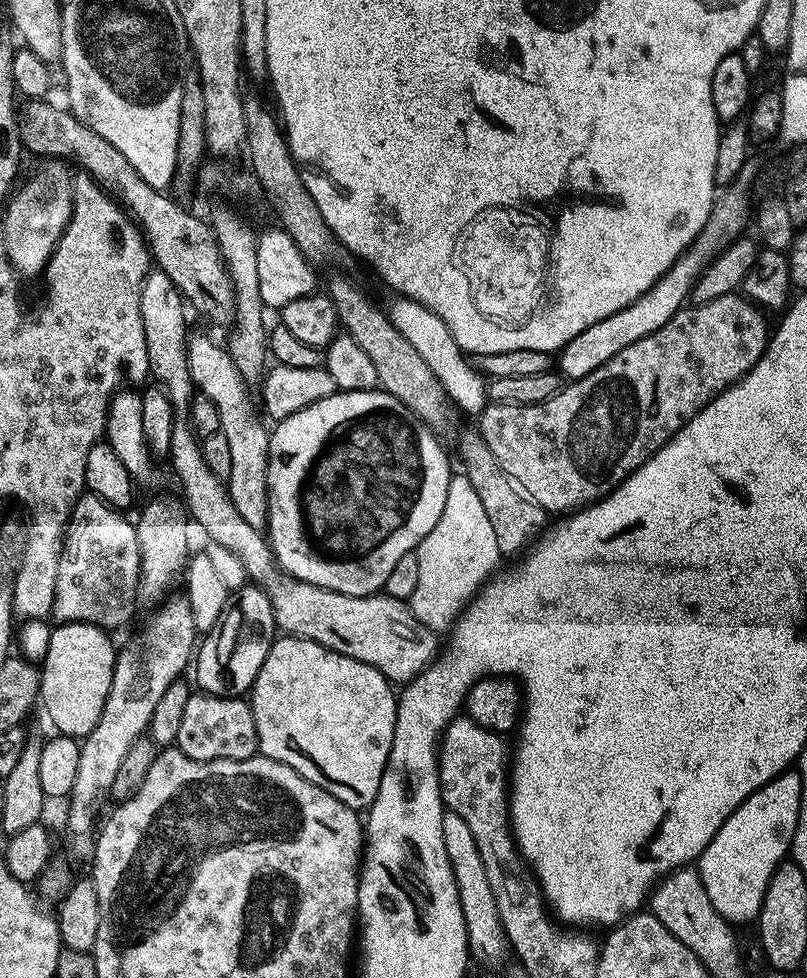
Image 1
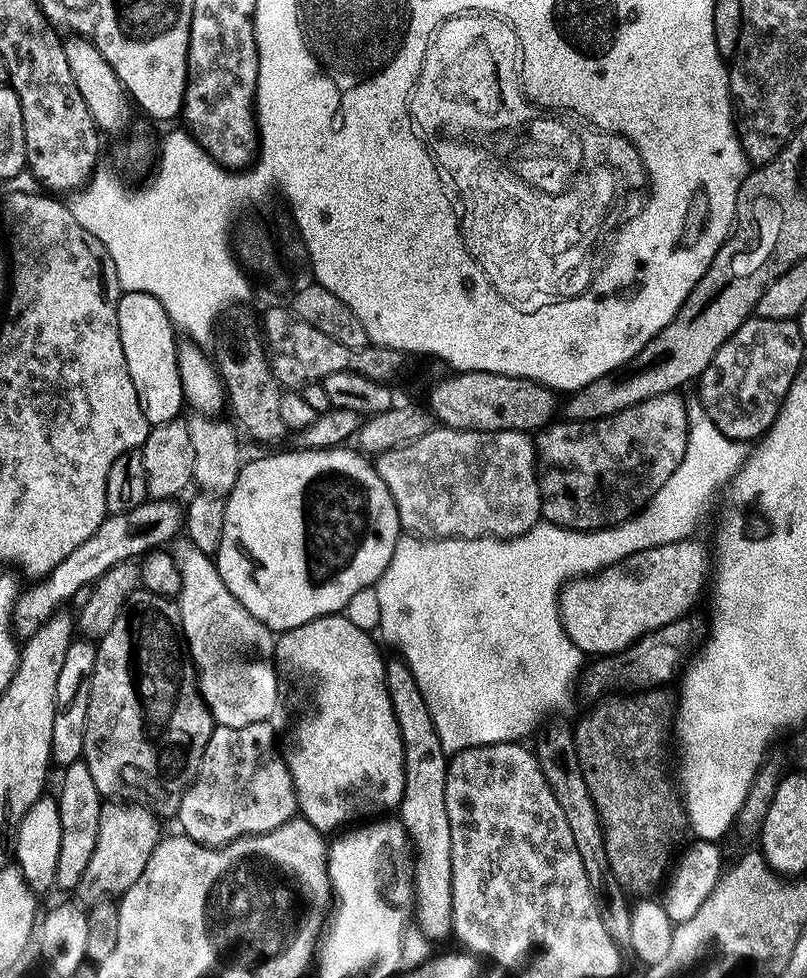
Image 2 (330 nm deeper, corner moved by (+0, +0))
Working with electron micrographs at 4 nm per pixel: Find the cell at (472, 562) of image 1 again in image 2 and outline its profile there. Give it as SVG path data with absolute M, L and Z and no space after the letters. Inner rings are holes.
M698 402L691 403L688 407L688 436L687 436L687 446L686 446L686 454L683 455L683 460L678 464L678 469L674 470L674 474L670 476L666 485L662 486L660 490L656 494L654 494L654 498L650 500L644 509L639 510L635 515L631 516L628 520L623 520L621 523L611 525L607 528L598 528L595 532L579 532L578 530L574 530L573 528L559 528L556 524L550 524L547 522L541 522L535 524L533 528L531 528L526 534L522 534L521 536L511 536L509 540L502 540L494 536L479 536L478 538L474 538L473 540L438 540L435 538L421 538L418 536L413 536L411 534L401 535L400 541L396 543L396 549L394 550L394 554L390 558L390 562L386 566L386 570L380 576L379 580L376 581L374 587L376 593L378 594L378 602L381 603L382 609L382 618L380 619L380 626L378 629L379 635L384 635L384 640L388 644L393 644L394 647L397 648L399 655L403 660L408 663L410 666L410 670L414 674L414 678L418 682L418 686L422 690L422 698L426 698L426 706L430 710L430 718L434 722L434 730L438 730L438 738L442 742L442 750L449 754L455 754L461 752L462 750L466 750L467 748L477 748L478 746L482 746L483 744L506 744L509 742L520 742L525 738L523 736L531 737L533 733L537 731L549 719L551 714L560 714L564 711L563 708L567 706L568 703L572 700L572 687L577 687L578 681L582 676L582 669L586 664L586 656L585 653L582 653L578 650L578 646L574 646L574 642L570 642L570 638L566 634L566 630L562 626L562 622L560 621L560 590L564 587L565 584L568 583L569 580L576 579L577 576L586 576L589 574L595 574L600 571L601 568L609 568L611 564L616 564L620 560L625 560L627 556L633 556L635 552L641 552L642 550L657 548L660 545L666 544L674 544L679 540L689 539L695 532L694 530L698 529L702 522L705 520L708 512L711 510L719 492L725 489L729 483L731 483L733 477L736 476L737 470L741 468L744 462L747 459L748 453L750 451L749 445L745 441L738 441L734 439L730 439L726 437L720 430L718 430L717 426L714 425L708 415L705 414L705 410Z

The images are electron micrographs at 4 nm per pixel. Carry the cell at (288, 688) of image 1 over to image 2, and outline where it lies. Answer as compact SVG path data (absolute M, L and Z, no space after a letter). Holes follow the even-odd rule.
M333 614L331 616L319 616L302 626L290 629L288 632L279 633L276 640L276 671L279 683L283 687L285 684L288 687L289 694L296 696L292 700L293 706L296 707L296 713L293 714L292 725L288 728L288 748L286 744L283 749L284 758L288 761L288 769L296 787L299 815L303 819L309 820L314 827L325 834L332 834L345 826L355 825L365 818L376 818L381 814L391 813L388 811L391 808L392 811L399 809L402 802L402 794L404 793L402 734L398 730L398 722L394 718L394 710L390 706L390 694L386 690L386 678L384 677L386 660L385 657L380 657L380 652L376 649L376 644L372 639L373 637L369 633L358 630L358 626L354 626L354 622L350 622L342 614Z

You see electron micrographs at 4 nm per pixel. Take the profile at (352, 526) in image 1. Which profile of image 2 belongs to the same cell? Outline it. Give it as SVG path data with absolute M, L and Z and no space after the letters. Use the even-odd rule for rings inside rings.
M352 446L302 448L291 451L280 452L277 456L260 456L249 464L248 461L241 463L238 482L234 482L234 486L227 492L224 500L222 542L220 549L214 554L216 569L218 574L222 574L222 582L226 582L230 594L234 594L234 598L238 598L238 602L242 602L242 606L246 606L246 610L250 610L250 614L258 618L258 622L262 622L276 634L288 632L319 616L343 613L344 607L350 602L350 598L354 598L354 594L358 594L358 590L371 588L379 580L402 535L394 498L386 482L382 482L375 463L365 453Z

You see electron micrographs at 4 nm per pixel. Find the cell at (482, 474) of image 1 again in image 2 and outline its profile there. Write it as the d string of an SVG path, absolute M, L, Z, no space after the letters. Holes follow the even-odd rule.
M689 538L679 540L674 544L660 545L657 548L642 550L635 552L633 556L627 556L625 560L620 560L616 564L611 564L609 568L601 568L595 574L586 576L577 576L574 580L569 580L560 590L560 621L566 630L566 634L570 638L570 642L574 642L574 646L578 646L578 650L587 654L592 658L599 658L601 656L611 656L613 652L620 652L623 648L630 647L635 640L645 636L647 632L658 630L662 626L666 626L670 622L687 617L688 610L691 608L692 603L700 596L700 591L705 591L706 585L710 580L710 552L703 548L702 545L696 541L696 538Z

